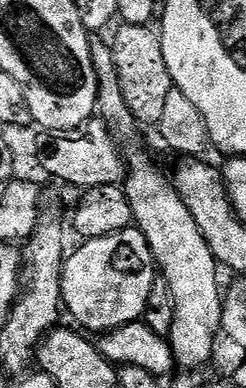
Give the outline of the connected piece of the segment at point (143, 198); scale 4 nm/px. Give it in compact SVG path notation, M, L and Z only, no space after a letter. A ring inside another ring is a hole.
M136 152L126 160L126 175L122 181L126 198L130 202L130 210L135 227L146 238L156 259L157 269L162 273L163 283L168 286L168 293L174 302L174 326L170 343L172 346L172 359L177 365L184 368L196 368L199 364L212 364L212 351L217 332L221 331L224 297L220 296L217 279L214 278L217 264L214 254L210 254L210 246L206 246L206 238L202 238L202 230L194 222L190 210L186 210L186 202L176 193L175 183L164 177L164 172L144 152Z

